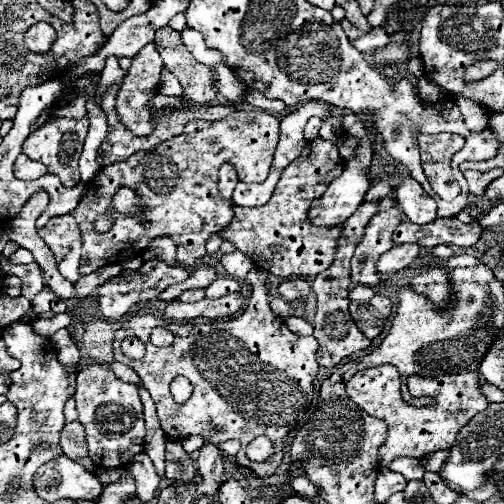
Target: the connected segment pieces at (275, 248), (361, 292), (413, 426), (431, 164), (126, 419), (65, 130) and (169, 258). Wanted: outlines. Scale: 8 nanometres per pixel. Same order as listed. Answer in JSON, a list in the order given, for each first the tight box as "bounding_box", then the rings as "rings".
[{"bounding_box":[220,138,344,278],"rings":[[[316,138],[308,142],[302,154],[282,172],[272,200],[260,208],[240,208],[234,206],[234,218],[220,236],[234,242],[238,250],[254,260],[254,264],[266,272],[280,278],[306,278],[324,272],[336,254],[340,228],[312,228],[308,220],[308,210],[312,200],[320,198],[328,184],[340,176],[344,170],[344,160],[338,154],[336,144]]]},{"bounding_box":[349,285,374,303],"rings":[[[359,285],[349,293],[349,299],[351,301],[356,300],[366,303],[374,296],[374,294],[374,291],[370,287]]]},{"bounding_box":[346,366,488,466],"rings":[[[392,366],[366,368],[356,372],[346,382],[346,396],[364,412],[374,418],[382,418],[388,424],[388,438],[380,446],[378,453],[379,466],[388,466],[399,457],[424,458],[428,452],[448,450],[460,428],[466,426],[478,412],[486,410],[488,402],[478,386],[476,372],[438,376],[438,378],[410,378],[410,394],[412,396],[430,396],[436,398],[436,406],[432,408],[412,408],[400,398],[398,388],[398,372]]]},{"bounding_box":[418,134,464,200],"rings":[[[422,134],[418,146],[431,187],[441,199],[454,200],[460,194],[460,186],[450,172],[450,158],[464,146],[464,138],[458,134]]]},{"bounding_box":[76,364,146,468],"rings":[[[90,364],[78,372],[76,410],[78,420],[86,428],[92,462],[104,468],[126,468],[132,458],[130,446],[142,446],[146,436],[138,388],[116,378],[108,364]]]},{"bounding_box":[24,118,88,188],"rings":[[[52,118],[48,120],[42,128],[38,128],[36,132],[32,132],[26,142],[24,142],[24,154],[30,160],[42,162],[48,172],[56,174],[64,186],[72,188],[80,182],[80,172],[78,172],[78,158],[82,154],[82,146],[84,146],[84,138],[88,132],[88,118]]]},{"bounding_box":[142,238,176,266],"rings":[[[154,238],[150,242],[150,248],[142,254],[144,260],[152,260],[152,258],[160,258],[162,262],[174,266],[176,264],[176,246],[170,238]]]}]

